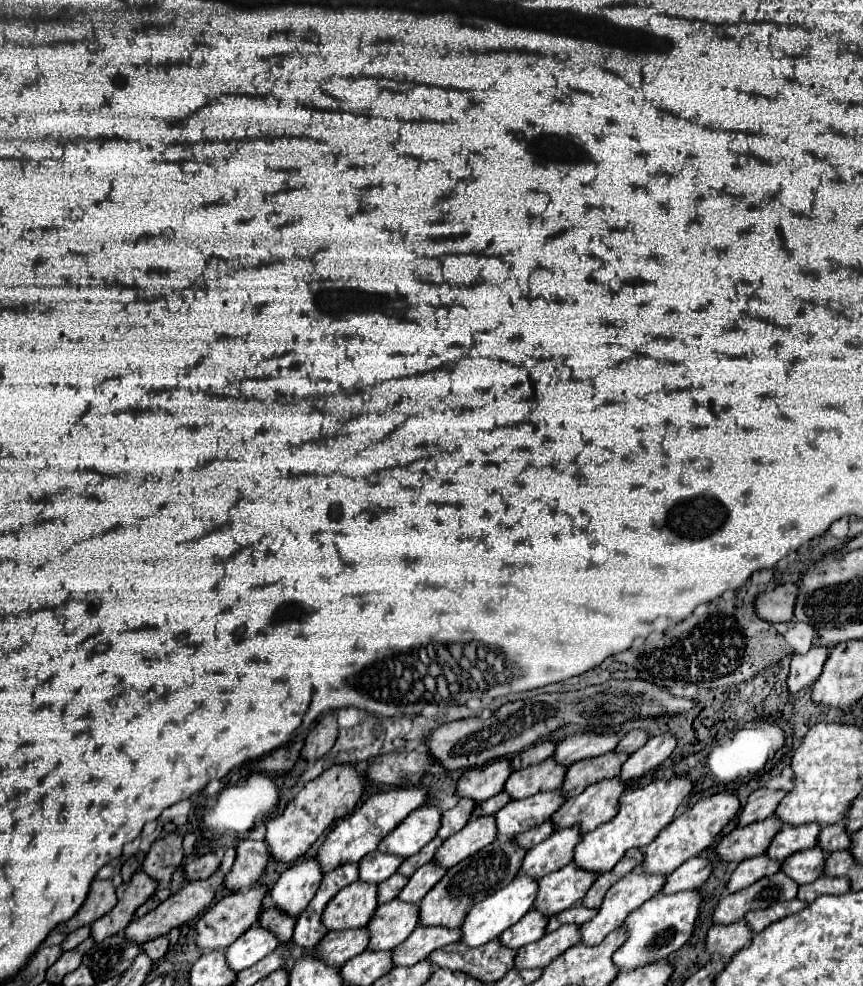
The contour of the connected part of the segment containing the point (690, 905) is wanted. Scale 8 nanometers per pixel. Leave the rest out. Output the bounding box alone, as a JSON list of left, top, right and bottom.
[614,890,704,970]

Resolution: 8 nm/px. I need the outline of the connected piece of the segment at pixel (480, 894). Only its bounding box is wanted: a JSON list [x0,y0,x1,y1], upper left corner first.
[420,838,526,928]

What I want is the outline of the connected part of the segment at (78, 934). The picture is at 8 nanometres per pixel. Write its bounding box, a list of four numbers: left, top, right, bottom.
[62,926,90,950]

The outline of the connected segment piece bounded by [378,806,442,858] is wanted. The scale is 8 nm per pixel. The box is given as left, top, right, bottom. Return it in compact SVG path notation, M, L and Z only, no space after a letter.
M422 806L414 810L406 820L402 820L394 828L394 832L390 832L380 842L378 850L404 858L420 852L430 840L436 838L440 818L442 818L442 808L438 806Z

